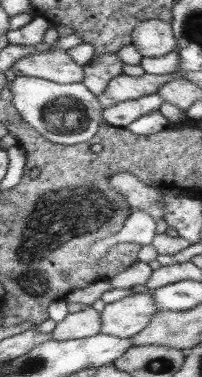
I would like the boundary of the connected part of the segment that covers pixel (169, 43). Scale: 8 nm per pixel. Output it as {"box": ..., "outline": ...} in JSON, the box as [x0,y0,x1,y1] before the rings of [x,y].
{"box":[132,19,177,57],"outline":[[[158,19],[137,23],[132,32],[132,45],[143,57],[162,57],[177,49],[171,24]]]}

